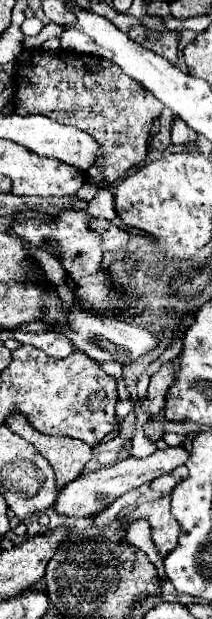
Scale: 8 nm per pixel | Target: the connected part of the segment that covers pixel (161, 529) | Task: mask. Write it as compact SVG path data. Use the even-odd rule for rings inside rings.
M164 495L152 503L150 501L140 503L134 511L130 511L120 521L122 529L128 529L128 525L132 525L136 519L146 519L150 523L152 543L154 543L160 559L164 559L164 555L168 555L168 551L172 551L172 547L176 547L178 533L180 533L178 521L170 515L170 495Z

